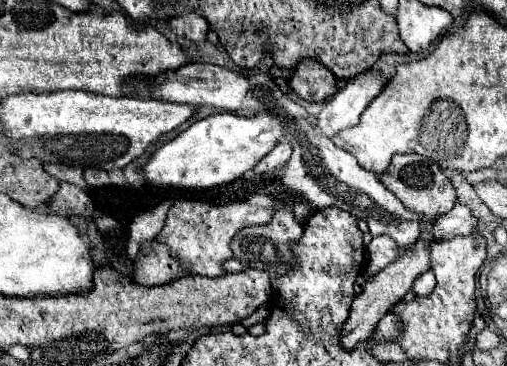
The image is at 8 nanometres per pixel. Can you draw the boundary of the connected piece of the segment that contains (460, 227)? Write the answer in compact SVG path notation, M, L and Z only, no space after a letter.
M455 204L453 210L441 214L433 222L435 240L449 240L455 236L475 236L477 234L477 218L473 216L471 208L465 204Z

